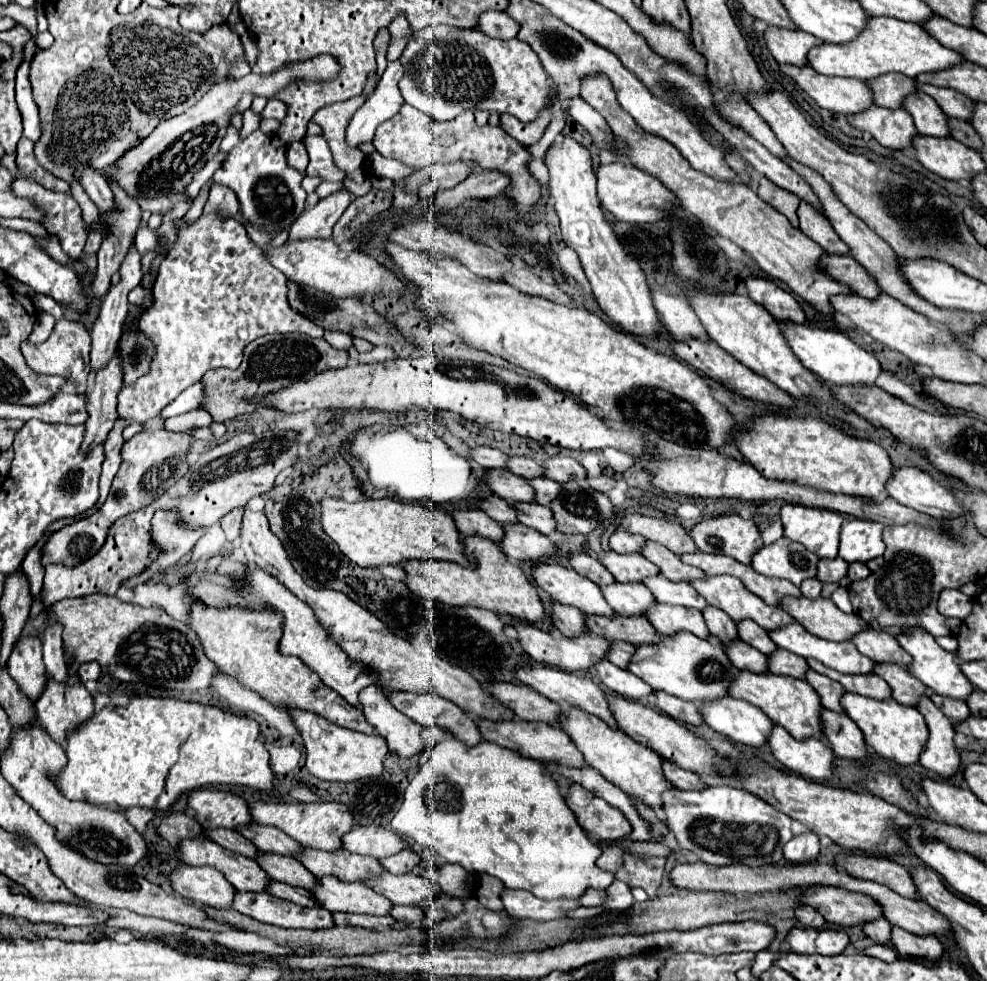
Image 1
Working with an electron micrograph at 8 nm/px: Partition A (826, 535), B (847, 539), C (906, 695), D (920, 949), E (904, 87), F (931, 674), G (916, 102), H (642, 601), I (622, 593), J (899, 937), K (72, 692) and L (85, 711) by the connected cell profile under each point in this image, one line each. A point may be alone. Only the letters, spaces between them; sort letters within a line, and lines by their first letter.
A
B
C
D J
E
F
G
H I
K L

